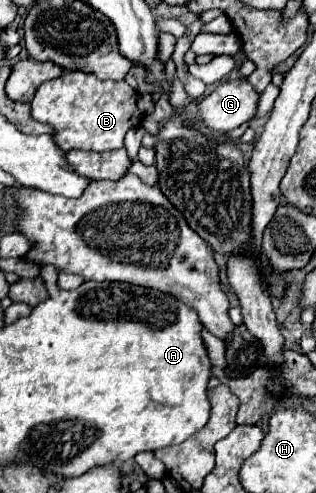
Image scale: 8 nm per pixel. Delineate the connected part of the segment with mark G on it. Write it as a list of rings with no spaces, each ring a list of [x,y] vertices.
[[[245,80],[219,84],[199,102],[199,120],[215,132],[231,132],[257,114],[259,92]]]

